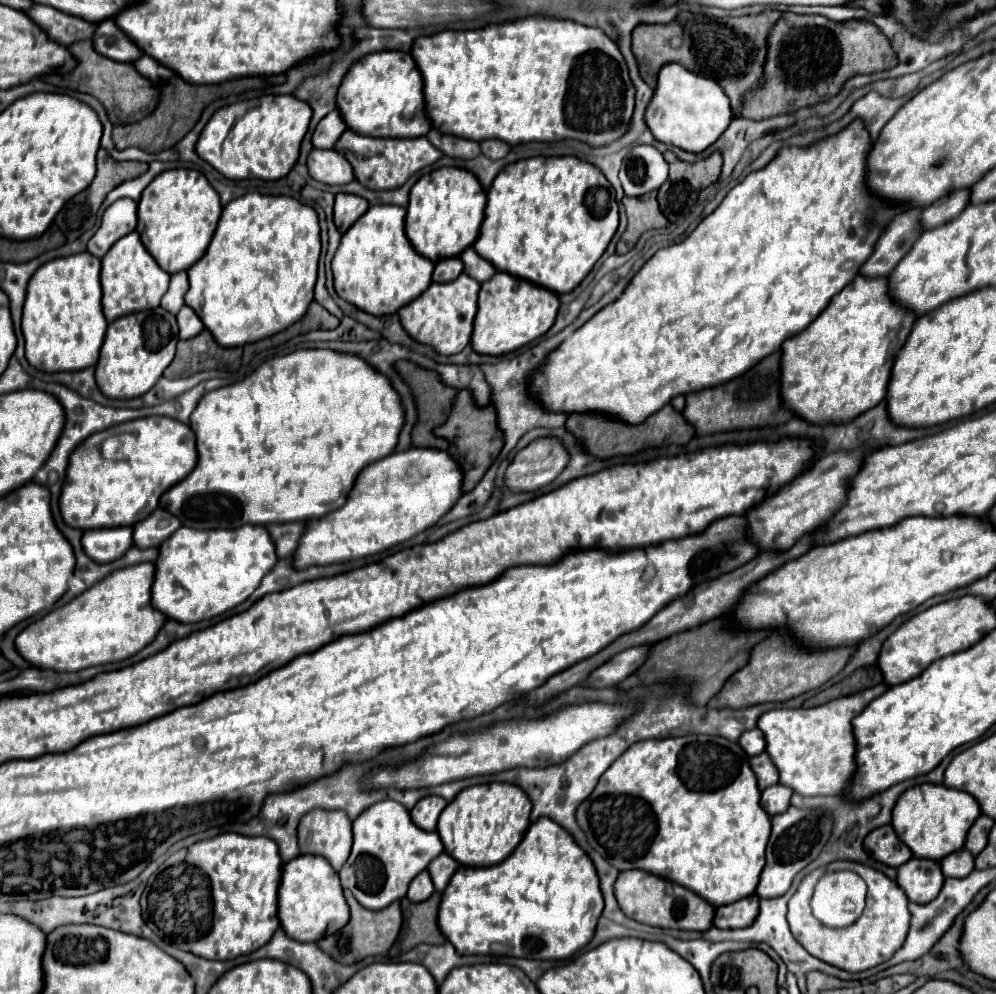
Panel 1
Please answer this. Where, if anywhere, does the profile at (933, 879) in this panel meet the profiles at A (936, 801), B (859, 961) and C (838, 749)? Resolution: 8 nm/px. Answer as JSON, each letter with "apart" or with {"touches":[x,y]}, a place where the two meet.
{"A":{"touches":[926,857]},"B":{"touches":[902,890]},"C":"apart"}

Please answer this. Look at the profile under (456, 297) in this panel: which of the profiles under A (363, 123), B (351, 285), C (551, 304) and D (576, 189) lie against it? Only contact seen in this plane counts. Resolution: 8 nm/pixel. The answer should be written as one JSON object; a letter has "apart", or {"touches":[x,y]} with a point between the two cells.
{"A":"apart","B":{"touches":[415,297]},"C":{"touches":[476,313]},"D":"apart"}

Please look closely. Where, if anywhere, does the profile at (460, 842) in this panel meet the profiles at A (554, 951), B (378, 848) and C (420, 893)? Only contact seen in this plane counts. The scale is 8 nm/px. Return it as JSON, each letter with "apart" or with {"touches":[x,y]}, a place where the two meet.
{"A":{"touches":[503,859]},"B":{"touches":[440,839]},"C":"apart"}

